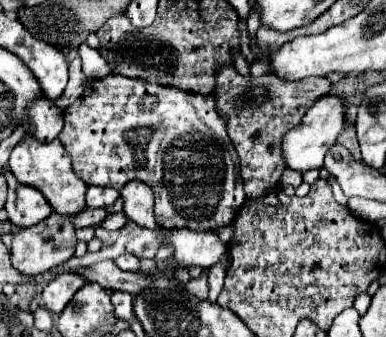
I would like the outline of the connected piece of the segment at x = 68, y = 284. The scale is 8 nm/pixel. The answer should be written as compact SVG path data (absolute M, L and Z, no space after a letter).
M60 273L56 275L42 291L42 303L52 313L62 313L62 309L68 305L68 301L74 297L74 293L84 285L84 277L76 273Z

